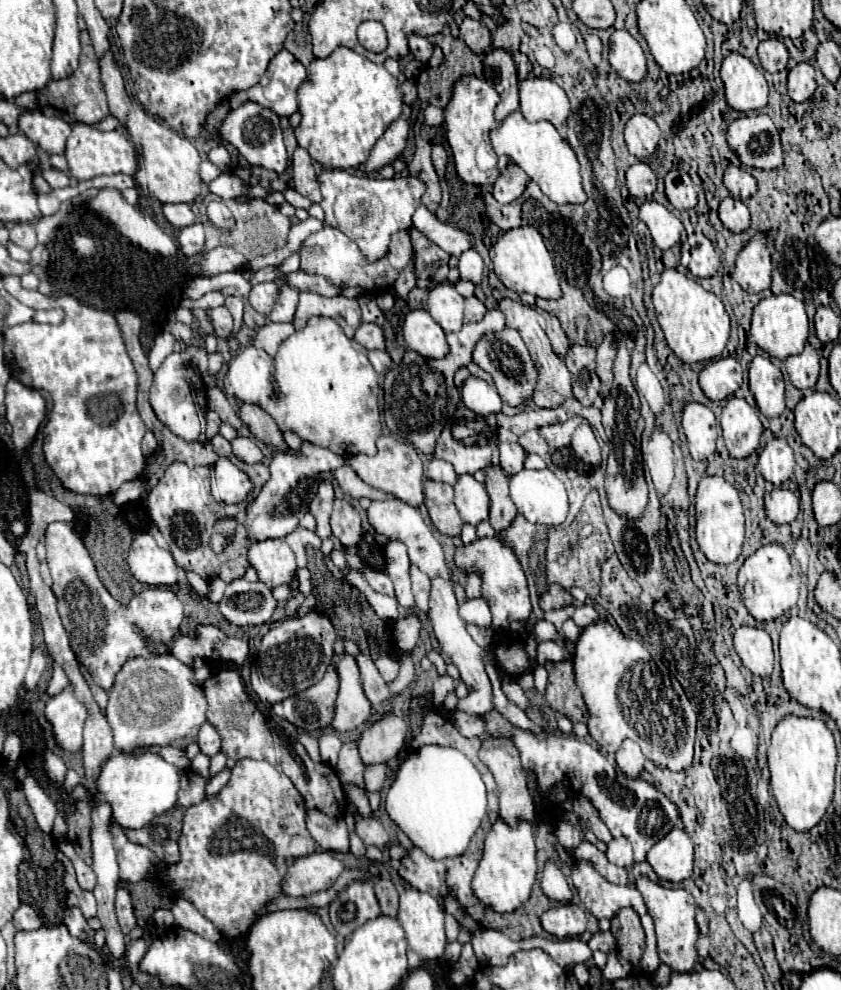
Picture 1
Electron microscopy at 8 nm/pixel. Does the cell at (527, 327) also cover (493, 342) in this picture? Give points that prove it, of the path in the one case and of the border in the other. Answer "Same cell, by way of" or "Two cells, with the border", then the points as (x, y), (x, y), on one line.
Two cells, with the border (505, 328), (515, 329), (522, 336), (536, 368), (537, 383), (534, 387), (532, 398)

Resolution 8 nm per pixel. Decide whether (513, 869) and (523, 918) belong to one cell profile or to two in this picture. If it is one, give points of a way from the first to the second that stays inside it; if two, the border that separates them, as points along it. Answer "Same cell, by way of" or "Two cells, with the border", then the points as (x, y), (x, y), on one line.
Two cells, with the border (487, 908), (492, 908), (498, 913), (511, 913), (519, 908), (523, 908), (523, 904), (530, 898), (534, 883), (538, 880)

